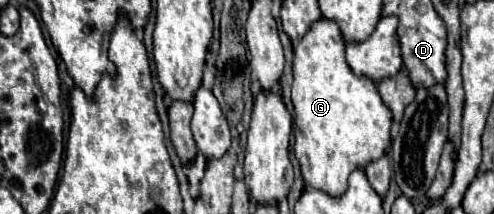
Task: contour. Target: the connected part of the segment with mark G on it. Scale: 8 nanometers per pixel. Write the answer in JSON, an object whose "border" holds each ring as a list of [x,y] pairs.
{"border":[[[320,19],[310,31],[294,41],[294,155],[300,163],[300,171],[306,187],[318,189],[330,197],[340,197],[348,189],[348,175],[354,169],[364,169],[368,163],[380,159],[390,145],[392,113],[384,107],[376,83],[366,77],[356,77],[344,59],[344,39],[334,21]]]}

